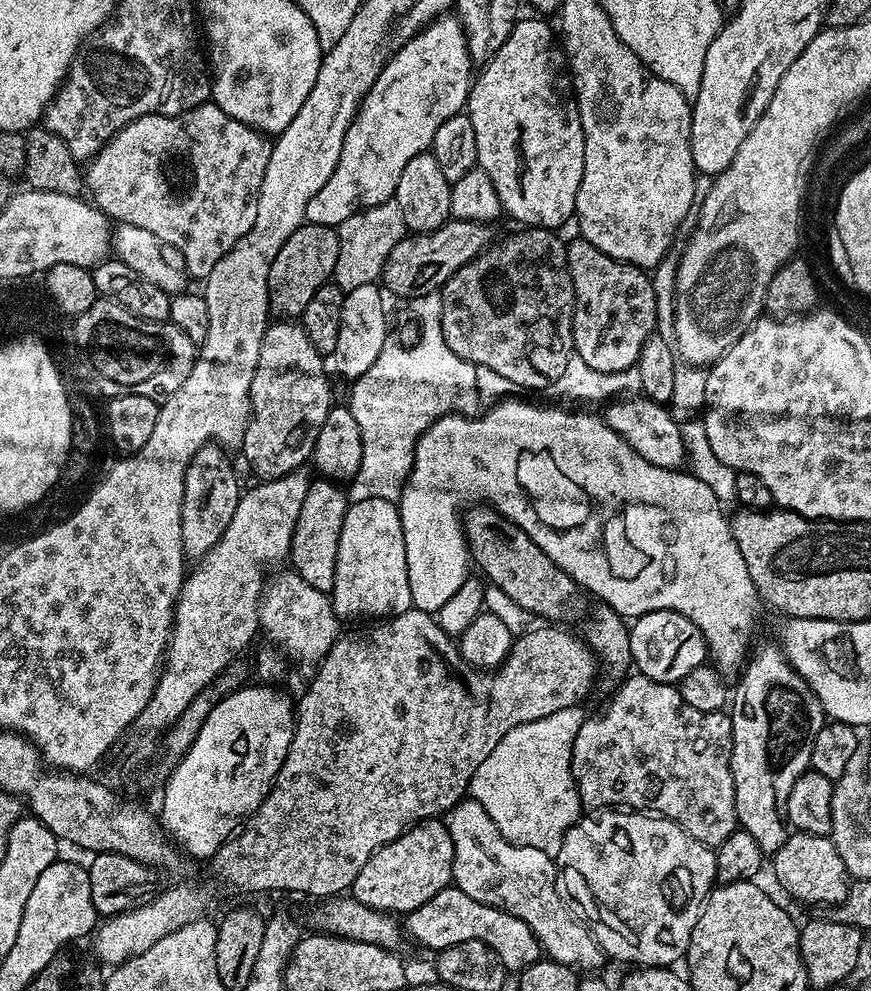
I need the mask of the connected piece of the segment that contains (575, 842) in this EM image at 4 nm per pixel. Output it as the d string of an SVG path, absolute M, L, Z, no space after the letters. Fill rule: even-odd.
M600 810L577 819L576 825L562 838L562 850L554 859L560 895L585 924L594 922L612 904L618 908L618 904L626 900L626 894L618 892L636 892L632 894L632 898L636 896L632 914L626 922L616 922L614 928L630 928L632 924L640 934L634 942L640 944L634 948L610 949L607 955L612 960L625 960L632 964L628 966L672 966L675 960L683 961L687 957L690 934L694 934L700 912L716 884L716 854L713 849L707 848L662 815L649 814L644 810Z

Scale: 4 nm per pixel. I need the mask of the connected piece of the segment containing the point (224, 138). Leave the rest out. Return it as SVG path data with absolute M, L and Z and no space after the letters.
M209 102L200 104L197 108L191 108L188 112L183 112L177 116L157 116L155 114L143 116L130 122L122 130L115 132L100 153L92 157L87 165L86 188L89 193L92 191L91 203L95 204L105 216L116 222L133 224L144 230L150 230L151 234L154 234L162 243L169 243L170 246L176 247L181 252L189 277L207 278L210 270L214 270L214 266L218 266L220 259L236 245L238 238L242 238L254 226L254 218L258 215L262 178L266 174L266 166L270 162L271 153L272 144L267 135L248 124L243 124L237 118L230 117L215 103Z

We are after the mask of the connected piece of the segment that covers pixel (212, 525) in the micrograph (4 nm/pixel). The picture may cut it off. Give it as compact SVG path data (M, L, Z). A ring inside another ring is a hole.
M215 442L204 444L195 461L187 468L183 484L182 536L184 554L187 559L199 560L221 540L226 526L237 510L242 487L226 458L227 453Z

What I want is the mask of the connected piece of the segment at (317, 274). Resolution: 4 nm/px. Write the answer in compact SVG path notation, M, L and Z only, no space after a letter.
M301 224L290 238L286 238L286 246L278 250L278 258L270 266L268 279L268 306L280 318L303 317L310 298L323 284L333 279L338 262L339 231L330 224Z

